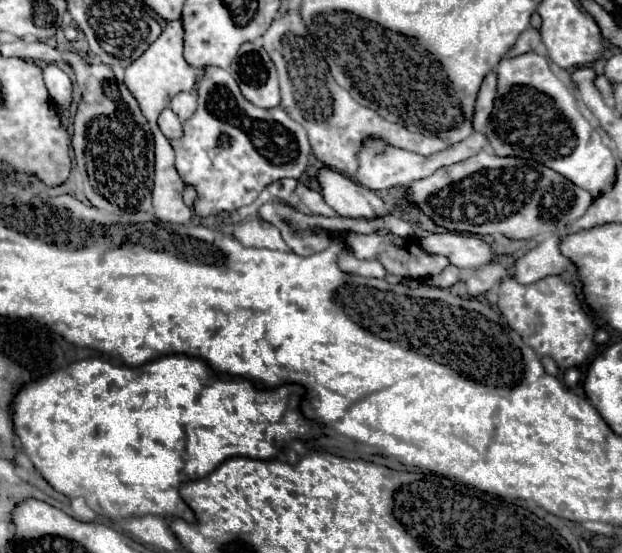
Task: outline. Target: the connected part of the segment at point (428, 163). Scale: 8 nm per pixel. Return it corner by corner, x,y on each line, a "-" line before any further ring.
474,133
470,135
468,139
452,145
450,149
446,151
440,151
440,153
434,153
434,155
418,155
418,153
412,153
412,151
406,151
406,149
398,149
394,145
390,145
388,141
380,139
380,137
368,137
364,143
362,143
362,149
358,153
358,171
354,175
356,183
360,183
362,187
368,187
372,191
384,191
384,189
390,189
390,187
398,187
398,185
410,185
412,181
418,181
418,179
424,179
424,177
430,177
436,169
440,167
446,167
446,165
454,165
466,157
472,157
474,153
478,153
480,149
484,149
488,145
486,137
480,135
480,133

